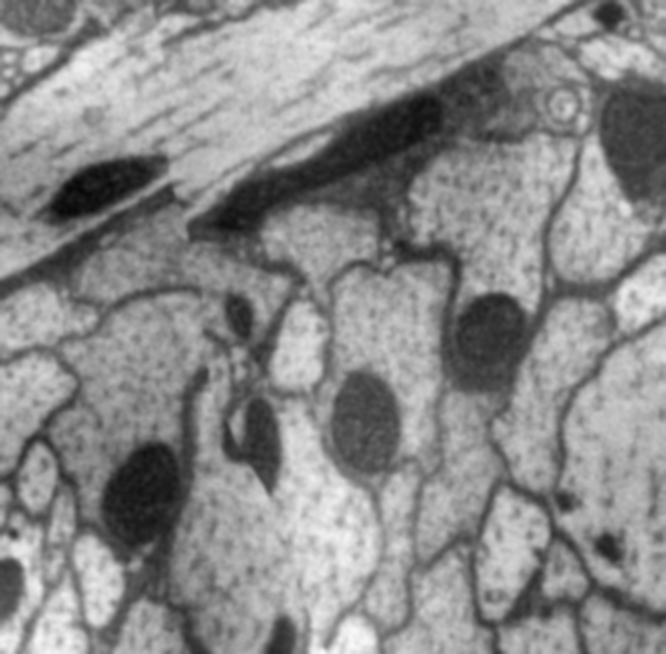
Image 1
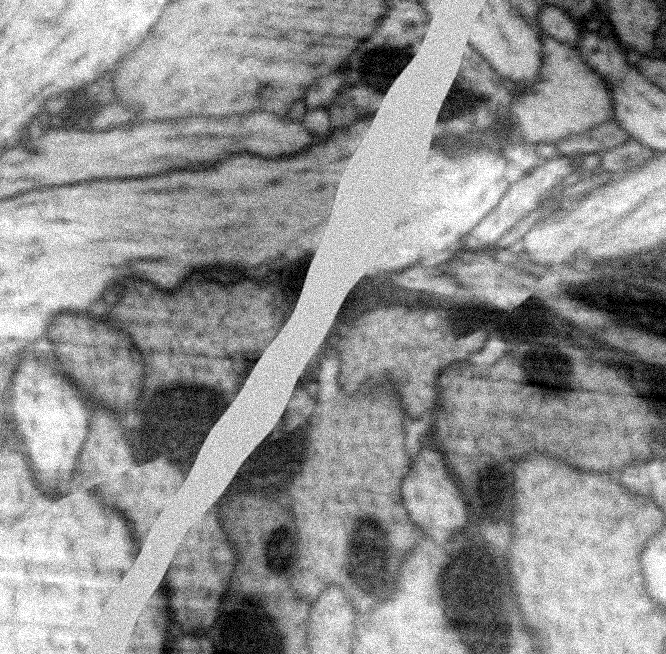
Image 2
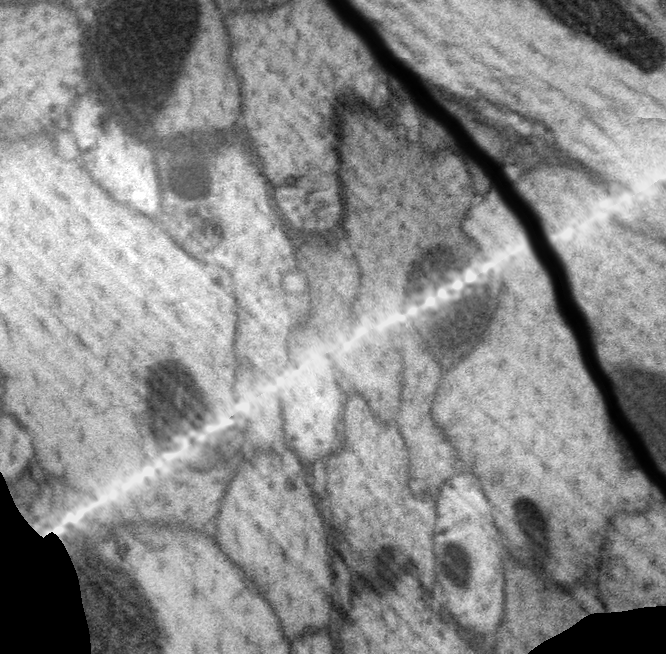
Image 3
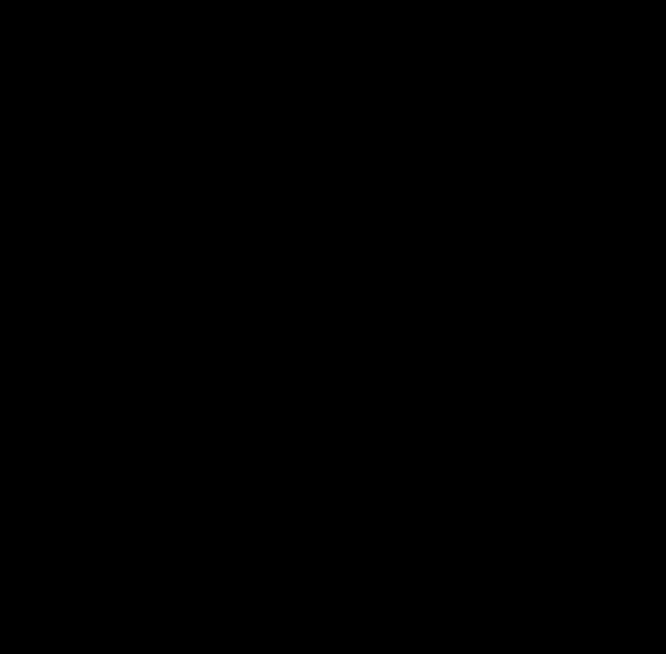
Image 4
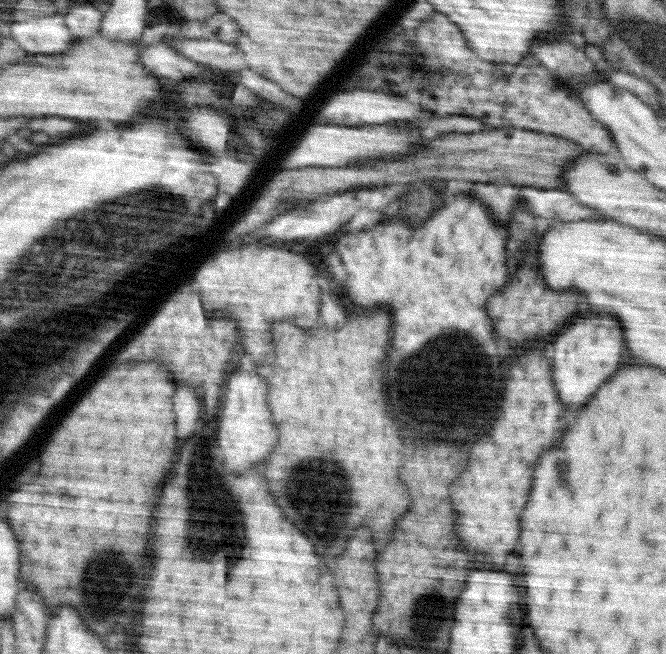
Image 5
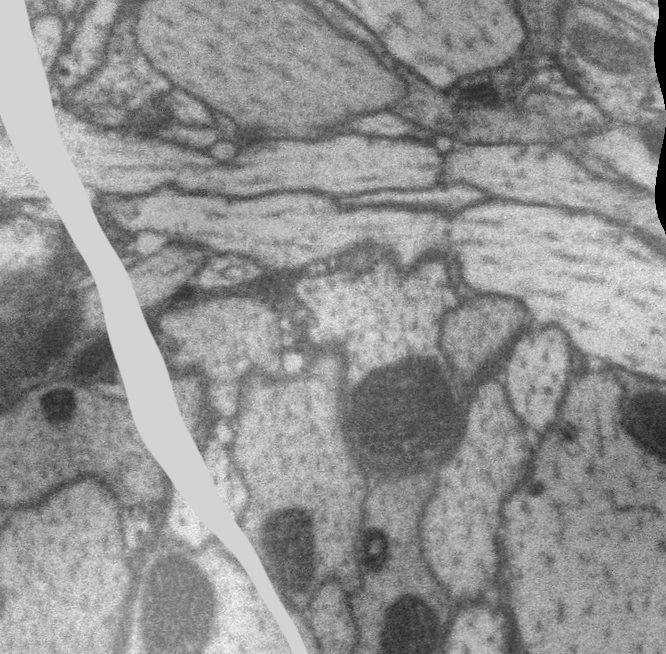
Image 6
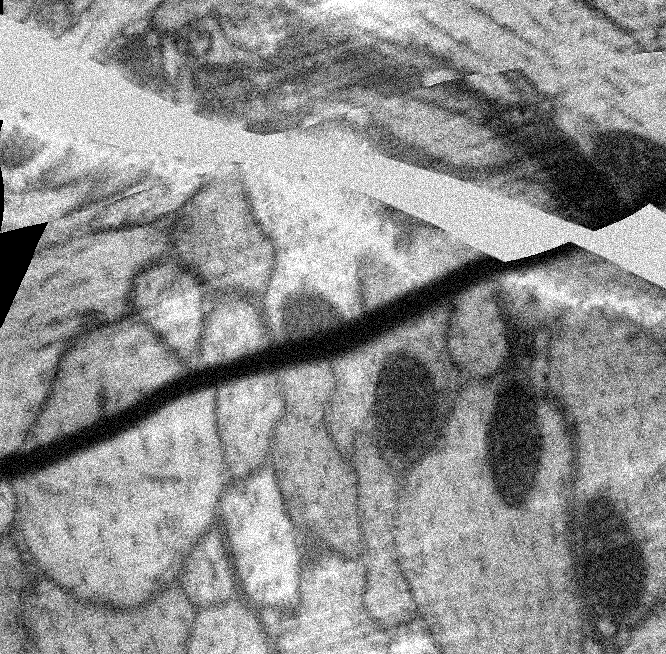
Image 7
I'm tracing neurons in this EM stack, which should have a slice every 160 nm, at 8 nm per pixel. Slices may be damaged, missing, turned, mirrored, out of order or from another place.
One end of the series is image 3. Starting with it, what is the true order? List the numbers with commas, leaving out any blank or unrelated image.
3, 1, 7, 5, 6, 2

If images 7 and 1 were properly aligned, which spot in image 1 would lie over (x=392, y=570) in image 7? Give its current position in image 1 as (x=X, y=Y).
(x=377, y=608)

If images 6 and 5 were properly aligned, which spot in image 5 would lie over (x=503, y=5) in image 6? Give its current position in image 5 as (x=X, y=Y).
(x=582, y=12)

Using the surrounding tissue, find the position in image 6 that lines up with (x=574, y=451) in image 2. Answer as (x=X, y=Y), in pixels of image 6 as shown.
(x=50, y=509)

